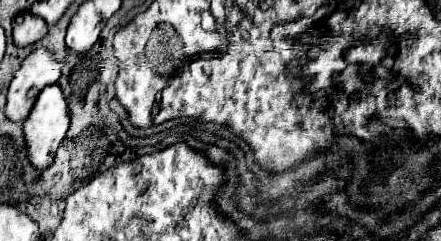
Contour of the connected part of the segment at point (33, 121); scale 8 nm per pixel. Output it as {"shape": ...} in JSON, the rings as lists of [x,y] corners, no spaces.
{"shape":[[[55,83],[55,85],[49,85],[47,89],[43,89],[39,93],[39,97],[37,97],[37,101],[35,101],[29,117],[23,123],[29,161],[35,165],[35,169],[43,169],[43,167],[47,167],[53,161],[53,155],[55,155],[59,143],[63,141],[67,129],[69,129],[69,121],[71,121],[69,107],[67,107],[67,101],[63,97],[61,87]]]}

